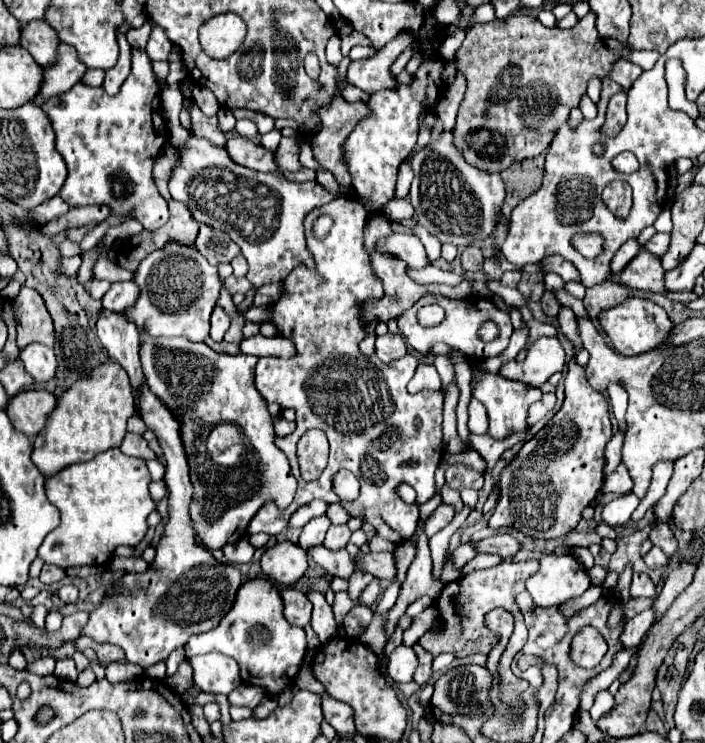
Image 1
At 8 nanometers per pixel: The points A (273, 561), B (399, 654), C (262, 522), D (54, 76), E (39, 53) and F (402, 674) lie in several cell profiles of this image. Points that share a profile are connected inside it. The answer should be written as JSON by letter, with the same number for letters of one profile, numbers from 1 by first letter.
{"A":1,"B":2,"C":3,"D":4,"E":5,"F":2}

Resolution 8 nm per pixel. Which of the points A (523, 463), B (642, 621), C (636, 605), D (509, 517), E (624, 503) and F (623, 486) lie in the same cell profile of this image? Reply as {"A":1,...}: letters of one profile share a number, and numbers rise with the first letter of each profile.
{"A":1,"B":2,"C":3,"D":1,"E":4,"F":5}

